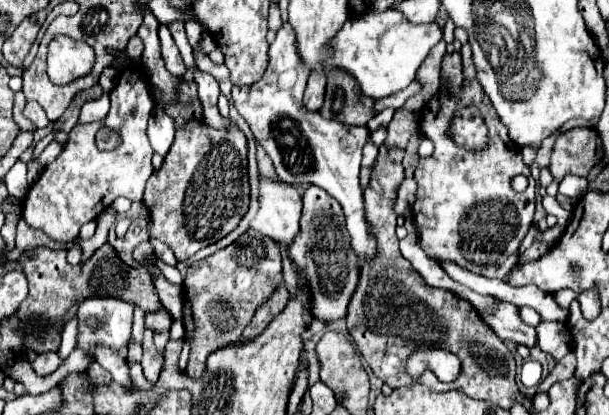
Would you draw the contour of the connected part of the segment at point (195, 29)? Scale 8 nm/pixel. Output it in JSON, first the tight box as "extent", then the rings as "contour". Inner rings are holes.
{"extent":[184,20,202,49],"contour":[[[190,20],[184,24],[187,39],[191,43],[193,49],[197,49],[197,43],[199,43],[199,37],[202,34],[202,28],[195,20]]]}

